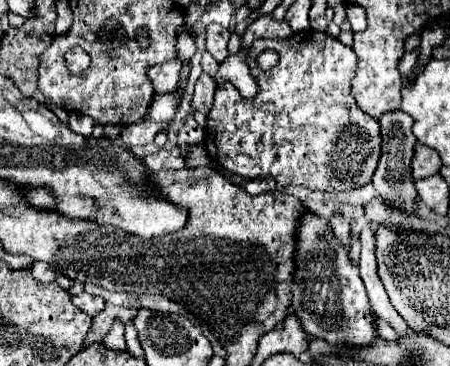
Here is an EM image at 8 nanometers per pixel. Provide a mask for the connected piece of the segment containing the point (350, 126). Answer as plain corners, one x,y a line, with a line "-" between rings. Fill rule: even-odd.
308,29
294,33
290,39
254,39
246,63
258,85
256,97
242,97
230,81
216,87
214,105
206,125
206,151
214,161
228,173
244,179
274,177
278,187
302,185
316,191
352,191
366,187
372,181
382,155
382,135
380,123
368,113
362,113
350,93
350,81
356,71
356,55
352,47
346,47
328,33
-
266,49
280,53
280,63
272,71
260,71
256,65
256,57

